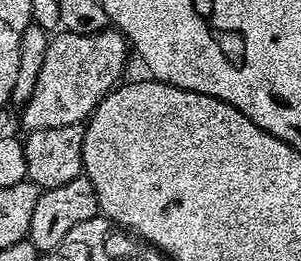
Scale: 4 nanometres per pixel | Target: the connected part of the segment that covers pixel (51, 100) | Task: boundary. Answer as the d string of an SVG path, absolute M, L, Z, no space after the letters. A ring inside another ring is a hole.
M103 27L99 33L62 31L59 34L42 57L34 90L22 109L23 130L68 127L85 122L111 89L123 80L128 60L128 42L123 33L113 27Z

